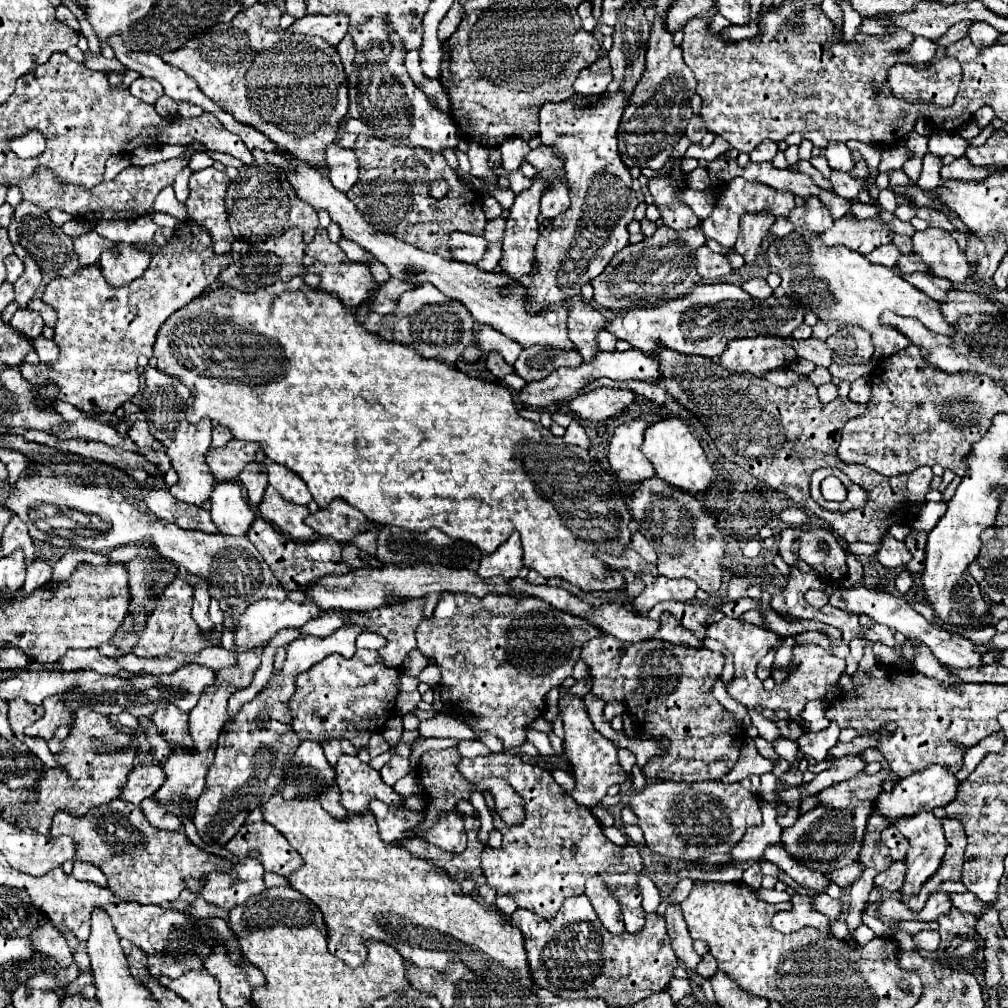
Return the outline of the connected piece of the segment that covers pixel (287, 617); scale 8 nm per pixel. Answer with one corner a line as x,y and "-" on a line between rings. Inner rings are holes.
258,600
254,604
250,604
244,614
238,618
238,624
234,628
234,650
236,652
244,652
244,650
252,650
252,648
264,648
268,644
268,640
282,628
286,626
302,626
306,620
310,620
312,616
322,614
322,610
318,610
318,606
312,600
306,600
304,604
296,604
292,600

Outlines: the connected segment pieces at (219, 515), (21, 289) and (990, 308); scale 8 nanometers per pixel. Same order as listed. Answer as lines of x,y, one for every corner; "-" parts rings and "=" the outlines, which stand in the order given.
234,480
218,482
212,492
212,522
216,524
218,532
244,536
254,520
254,512
250,510
248,502
244,500
242,488
=
26,254
24,266
26,266
24,274
14,282
14,290
16,290
14,300
18,302
20,308
26,308
26,304
34,298
34,294
42,282
42,272
40,272
38,264
34,264
34,258
30,254
=
948,292
948,298
944,302
940,302
942,306
942,314
946,316
946,320
950,318
952,322
956,322
962,314
998,314
998,308
984,296
976,296
970,292

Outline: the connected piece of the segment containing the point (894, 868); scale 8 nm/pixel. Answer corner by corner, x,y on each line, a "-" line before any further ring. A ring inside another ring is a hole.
896,862
892,864
888,870
880,872
876,878
874,878
874,884
878,888
884,888
888,892
898,892
902,888
902,882
904,882
904,874
906,874
906,864
904,862

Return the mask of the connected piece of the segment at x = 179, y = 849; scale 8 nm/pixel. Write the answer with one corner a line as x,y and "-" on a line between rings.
120,798
106,804
106,812
100,812
100,816
88,812
78,818
68,812
56,812
50,834
68,834
76,844
74,858
98,866
108,878
108,888
126,902
168,906
168,902
176,900
184,890
186,876
204,876
214,870
230,872
234,866
230,860
200,850
182,832
156,830
138,806

